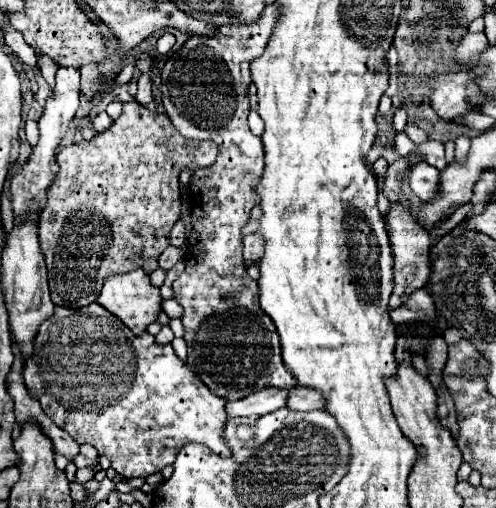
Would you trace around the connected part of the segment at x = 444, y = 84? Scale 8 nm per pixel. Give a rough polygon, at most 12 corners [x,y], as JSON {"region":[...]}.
{"region":[[469,70],[425,80],[431,108],[453,120],[479,104]]}

